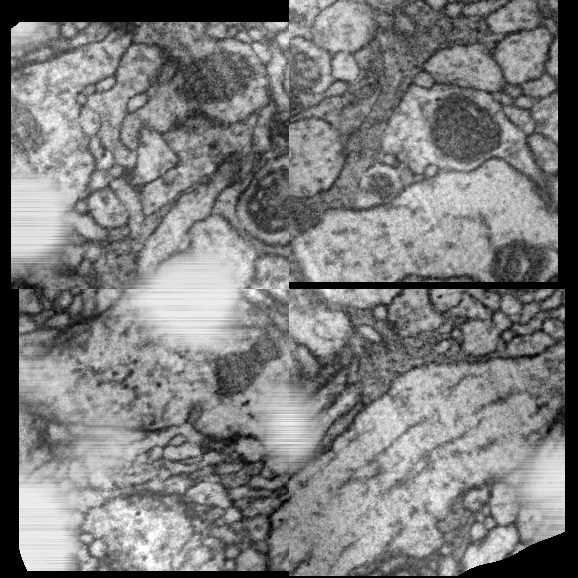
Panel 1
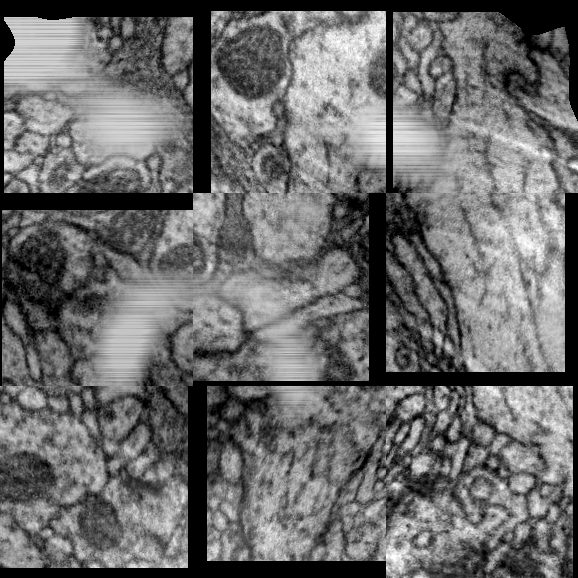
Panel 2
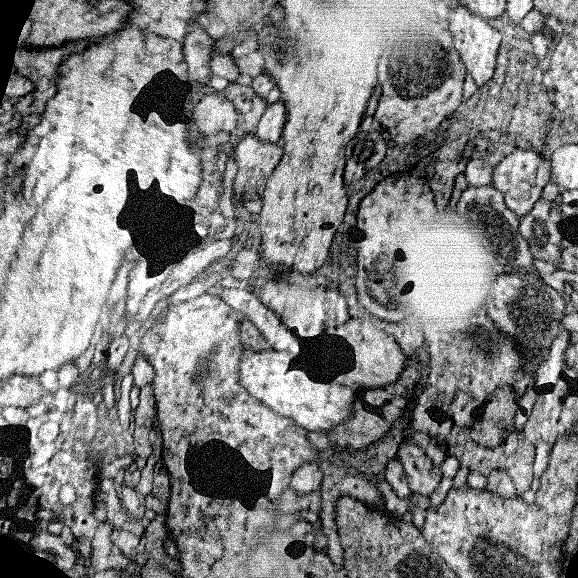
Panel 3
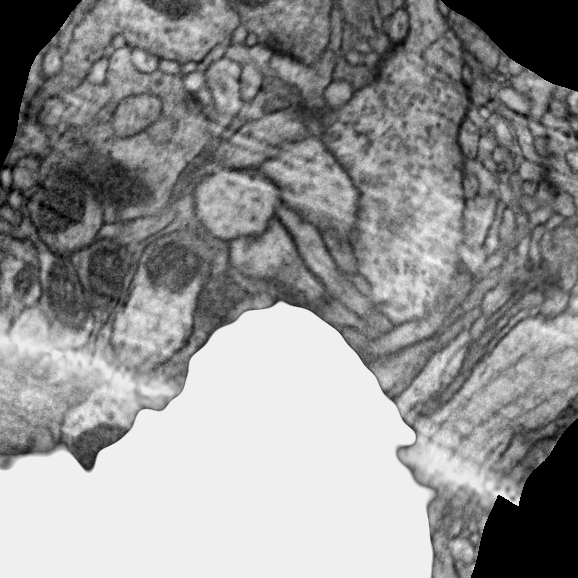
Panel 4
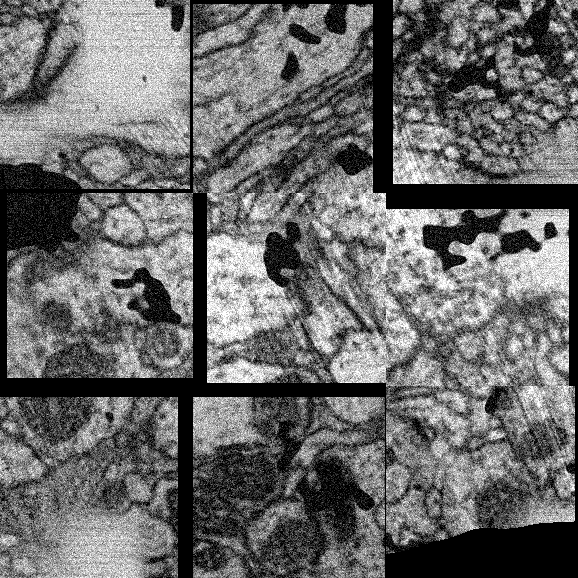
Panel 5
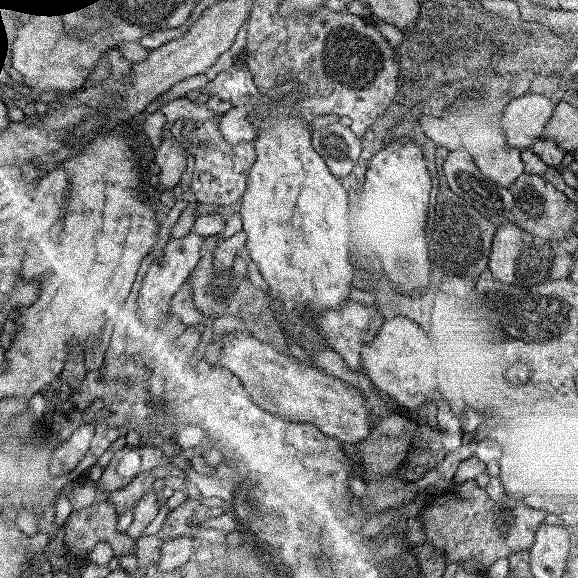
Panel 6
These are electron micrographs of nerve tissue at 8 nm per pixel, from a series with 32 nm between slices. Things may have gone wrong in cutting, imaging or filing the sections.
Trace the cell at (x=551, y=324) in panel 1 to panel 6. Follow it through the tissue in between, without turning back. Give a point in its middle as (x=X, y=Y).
(x=131, y=51)

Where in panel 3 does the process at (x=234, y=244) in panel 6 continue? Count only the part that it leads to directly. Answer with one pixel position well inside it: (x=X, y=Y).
(x=183, y=273)

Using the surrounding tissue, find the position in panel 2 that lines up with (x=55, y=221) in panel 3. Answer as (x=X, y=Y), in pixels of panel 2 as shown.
(x=509, y=284)

